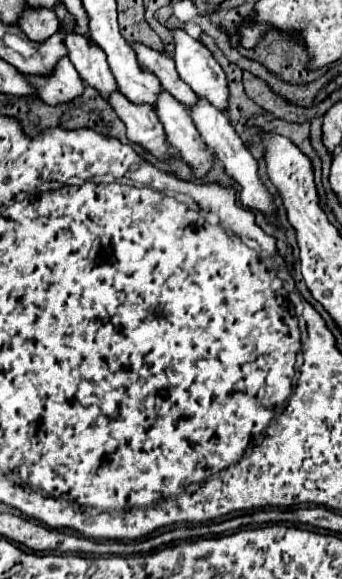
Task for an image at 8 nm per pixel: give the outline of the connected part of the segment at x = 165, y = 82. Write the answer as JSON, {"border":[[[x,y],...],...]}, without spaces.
{"border":[[[131,42],[133,52],[137,54],[139,66],[143,66],[143,70],[149,70],[151,74],[155,74],[161,80],[161,86],[179,102],[183,102],[185,106],[191,106],[191,102],[195,102],[195,92],[179,78],[177,70],[175,70],[175,62],[173,58],[165,56],[163,52],[157,52],[145,44],[139,42]]]}

